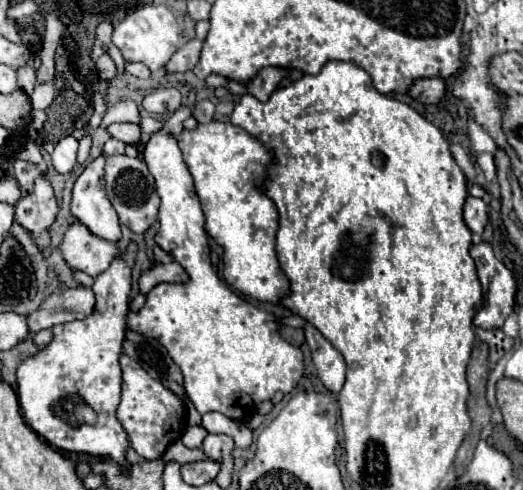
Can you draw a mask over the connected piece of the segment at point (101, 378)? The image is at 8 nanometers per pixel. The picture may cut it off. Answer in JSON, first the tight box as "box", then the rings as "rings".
{"box":[16,243,136,473],"rings":[[[130,243],[124,259],[112,261],[112,265],[96,277],[92,285],[96,295],[94,311],[80,321],[54,325],[52,341],[16,369],[18,401],[24,421],[44,437],[50,447],[112,459],[122,473],[128,473],[130,467],[126,461],[130,441],[116,419],[122,385],[118,359],[126,329],[134,257],[136,245]]]}

